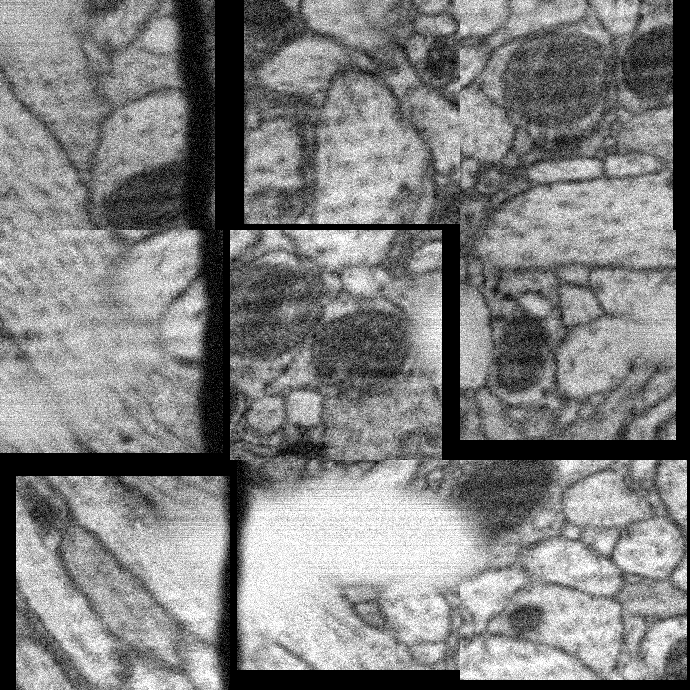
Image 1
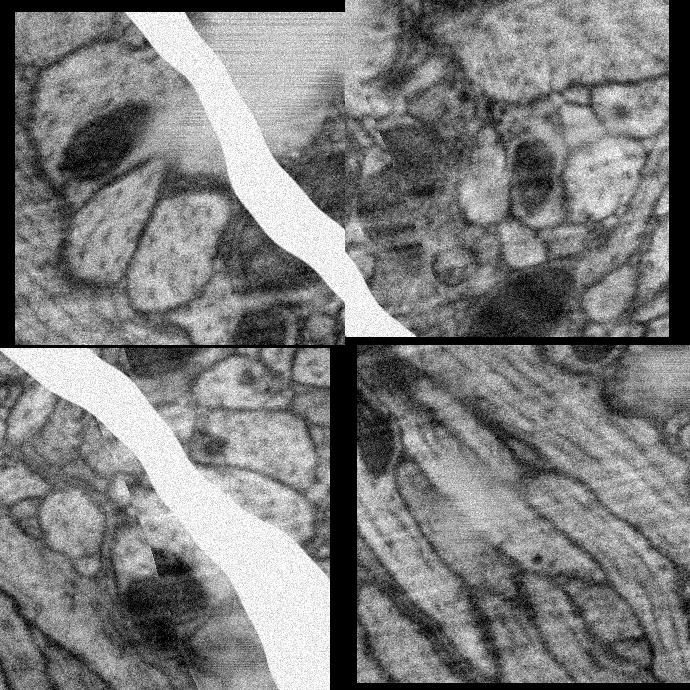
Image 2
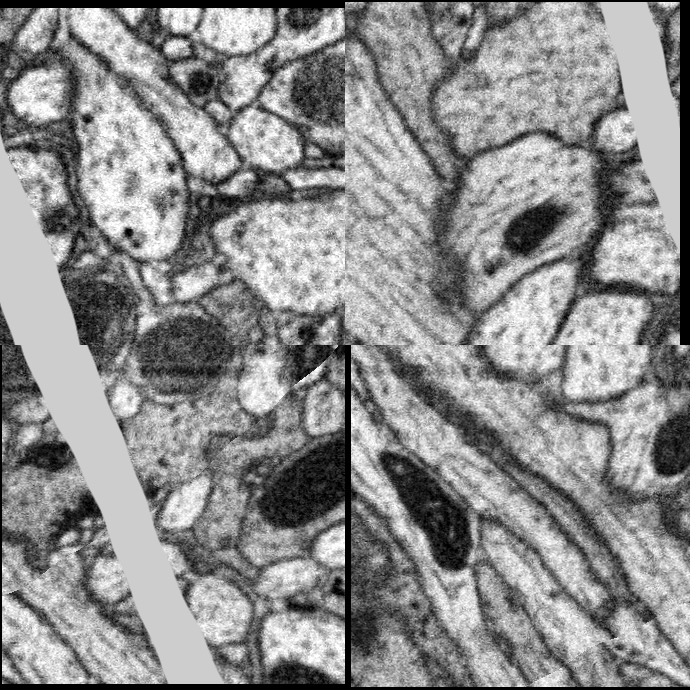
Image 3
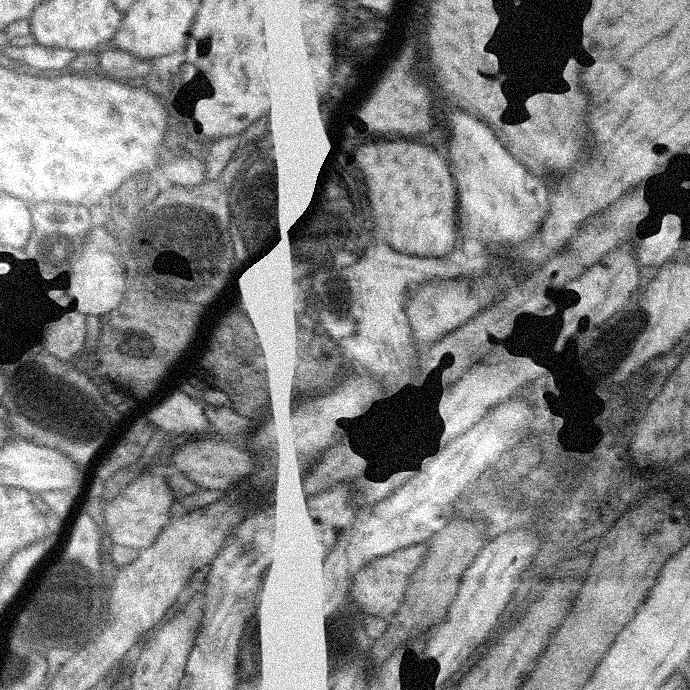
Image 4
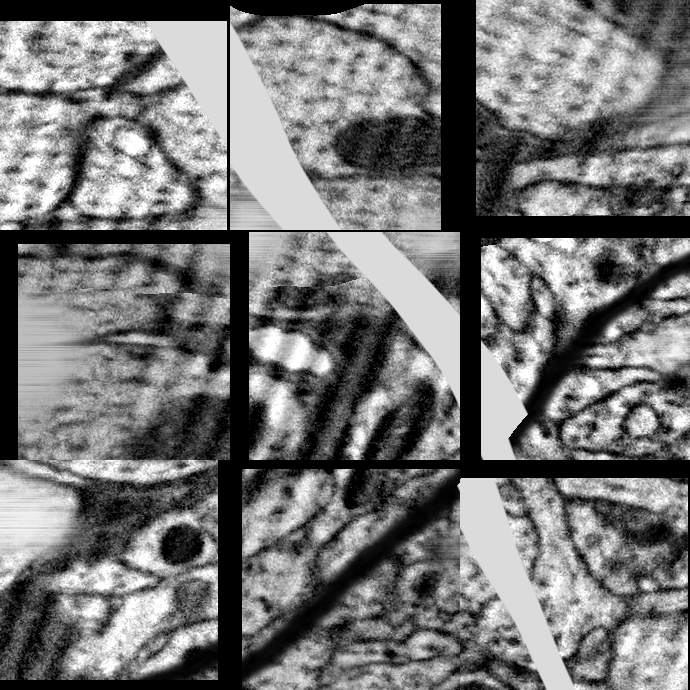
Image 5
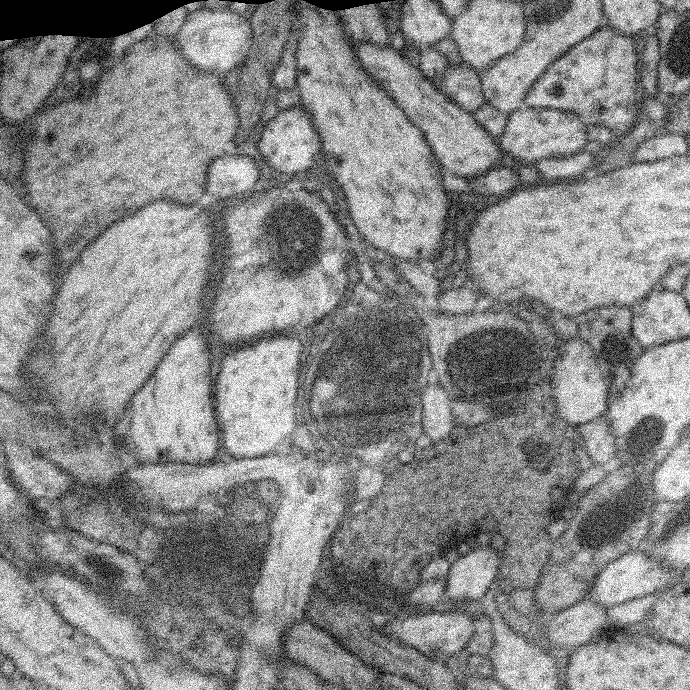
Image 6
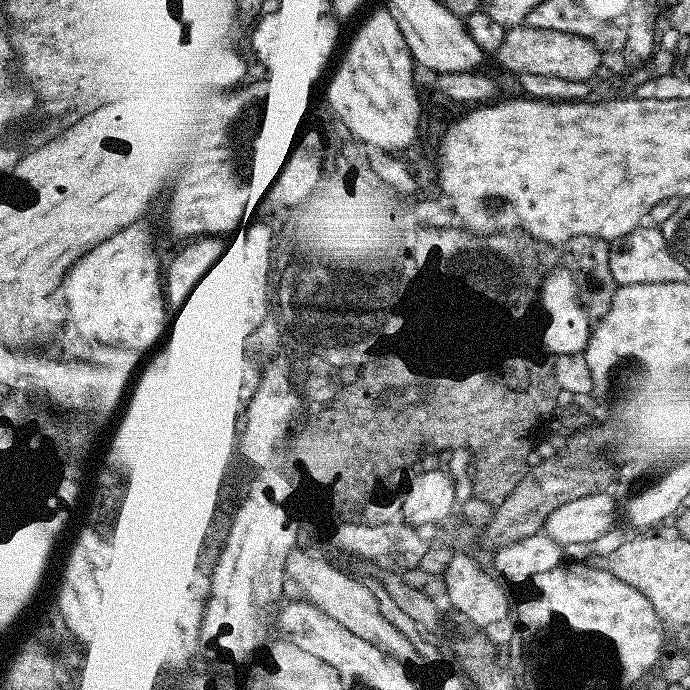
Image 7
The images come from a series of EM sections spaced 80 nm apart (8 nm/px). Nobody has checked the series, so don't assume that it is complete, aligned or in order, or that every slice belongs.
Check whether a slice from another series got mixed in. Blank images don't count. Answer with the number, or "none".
5

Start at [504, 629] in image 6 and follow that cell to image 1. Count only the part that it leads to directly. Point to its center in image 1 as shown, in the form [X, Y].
[418, 614]

